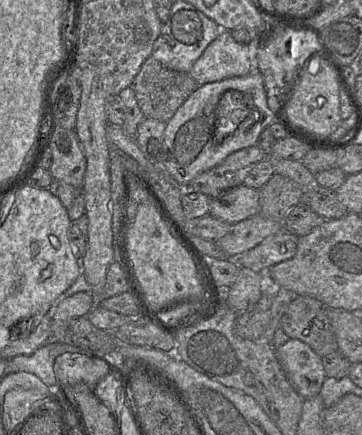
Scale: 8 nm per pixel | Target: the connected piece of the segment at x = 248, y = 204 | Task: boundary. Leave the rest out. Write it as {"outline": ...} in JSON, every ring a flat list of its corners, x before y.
{"outline":[[240,185,211,198,209,214,232,225,260,212,260,192]]}

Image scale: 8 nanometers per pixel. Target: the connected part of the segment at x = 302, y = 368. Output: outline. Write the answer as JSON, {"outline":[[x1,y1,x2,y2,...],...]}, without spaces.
{"outline":[[289,338,275,353,288,381,303,399,319,394,326,375,321,357,308,344]]}

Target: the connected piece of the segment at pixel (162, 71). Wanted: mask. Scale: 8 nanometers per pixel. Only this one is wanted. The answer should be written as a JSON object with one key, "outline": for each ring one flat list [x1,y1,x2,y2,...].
{"outline":[[152,55,143,63,131,85,144,117,153,118,165,123,174,116,179,107,198,86,197,81,189,73,169,69,163,66]]}

